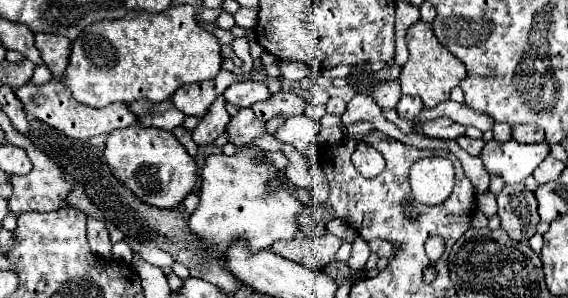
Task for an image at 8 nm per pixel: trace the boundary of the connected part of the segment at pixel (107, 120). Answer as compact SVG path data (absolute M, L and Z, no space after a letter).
M58 79L48 81L46 85L34 85L34 83L26 83L20 89L16 89L16 97L24 103L24 111L40 121L44 121L50 127L56 127L58 131L62 131L68 137L74 139L90 139L94 135L108 135L114 129L122 129L128 125L138 123L136 115L130 111L128 105L120 103L120 105L108 105L104 109L92 109L88 105L80 105L70 93L68 89L64 89L60 85Z

